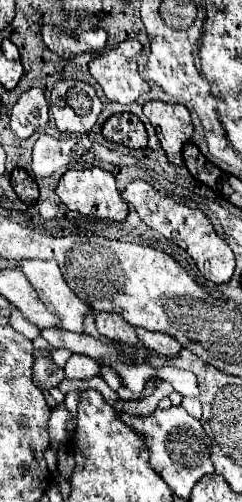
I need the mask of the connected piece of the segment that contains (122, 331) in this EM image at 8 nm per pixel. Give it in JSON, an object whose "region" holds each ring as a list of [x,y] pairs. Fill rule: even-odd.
{"region":[[[98,313],[96,315],[96,329],[118,343],[124,343],[128,347],[136,347],[138,345],[138,337],[134,333],[134,327],[130,323],[126,323],[120,315],[114,313]]]}

